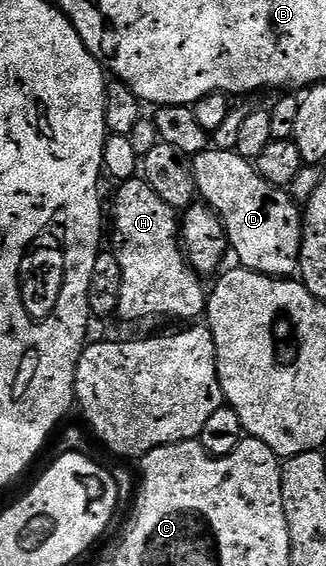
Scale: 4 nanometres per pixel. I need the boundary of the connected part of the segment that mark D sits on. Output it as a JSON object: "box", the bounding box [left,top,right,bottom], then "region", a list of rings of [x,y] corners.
{"box":[191,146,304,277],"region":[[[209,146],[206,151],[191,157],[191,162],[199,199],[219,215],[227,232],[231,255],[234,254],[240,259],[237,260],[239,267],[249,268],[252,272],[261,272],[267,276],[295,277],[300,267],[304,218],[301,205],[292,197],[291,191],[266,182],[266,178],[256,169],[255,163],[239,156],[235,150],[224,152],[220,148]]]}

